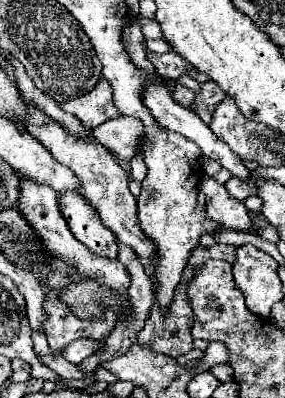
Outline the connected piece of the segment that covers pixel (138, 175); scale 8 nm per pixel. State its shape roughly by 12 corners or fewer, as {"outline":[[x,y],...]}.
{"outline":[[143,155],[131,159],[131,177],[143,181],[147,167]]}

